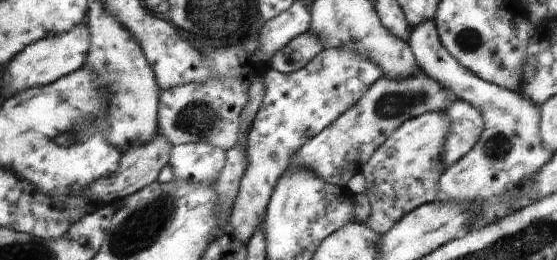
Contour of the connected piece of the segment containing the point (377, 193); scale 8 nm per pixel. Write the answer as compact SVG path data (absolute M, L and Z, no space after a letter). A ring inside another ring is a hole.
M426 112L408 119L375 151L361 171L366 178L363 192L371 204L371 215L364 225L376 233L386 234L407 213L437 200L437 183L445 172L441 153L445 151L450 121L444 112Z

